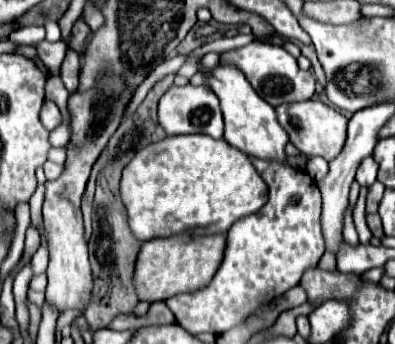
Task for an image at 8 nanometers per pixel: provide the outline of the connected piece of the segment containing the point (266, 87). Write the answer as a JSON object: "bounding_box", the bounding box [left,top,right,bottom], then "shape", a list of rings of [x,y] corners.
{"bounding_box":[220,39,316,107],"shape":[[[254,39],[244,47],[220,53],[220,65],[234,65],[236,69],[240,69],[246,75],[246,79],[252,83],[254,91],[272,107],[278,107],[282,103],[292,103],[292,101],[304,101],[314,95],[314,85],[316,85],[314,77],[308,71],[300,71],[296,59],[280,45],[262,43]]]}

